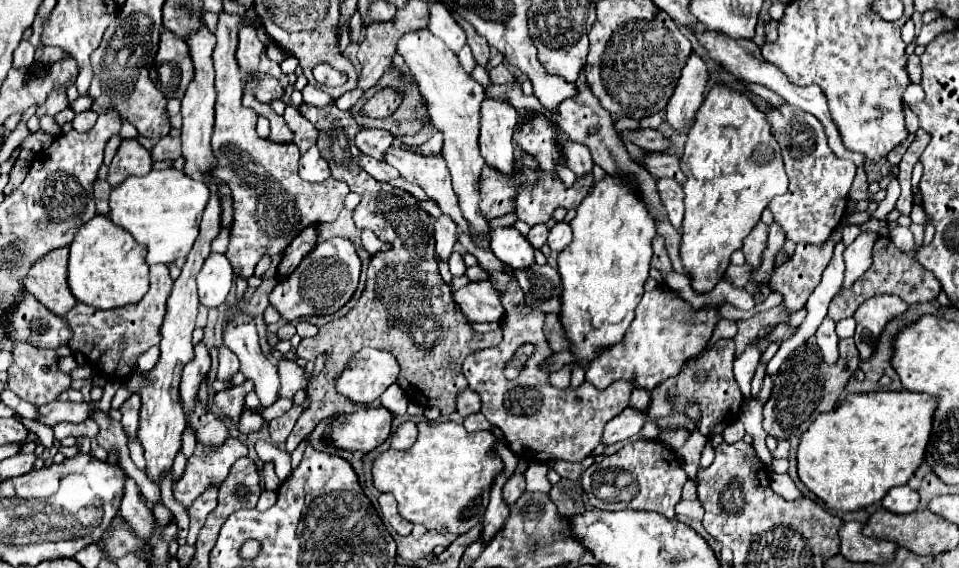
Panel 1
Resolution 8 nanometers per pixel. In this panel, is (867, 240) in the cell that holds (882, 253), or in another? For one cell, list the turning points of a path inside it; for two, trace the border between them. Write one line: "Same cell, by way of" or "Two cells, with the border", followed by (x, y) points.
Two cells, with the border (840, 289), (851, 288), (869, 270), (871, 264), (873, 264), (873, 248), (878, 237)

